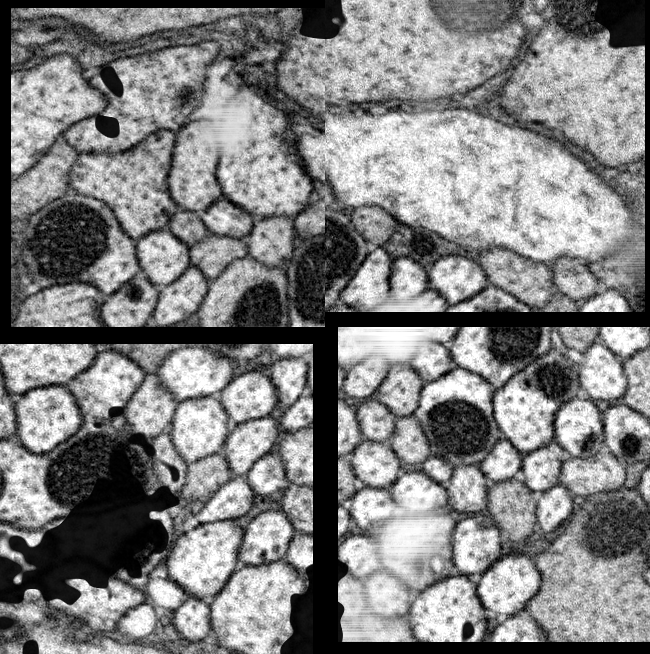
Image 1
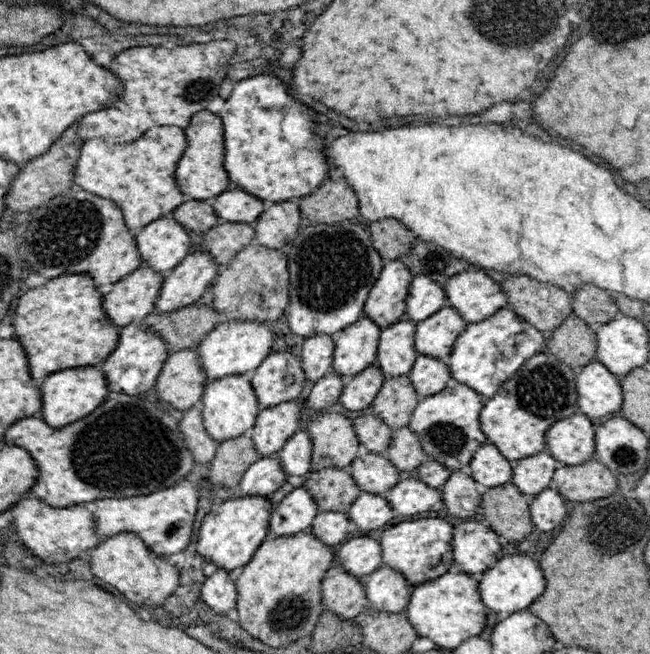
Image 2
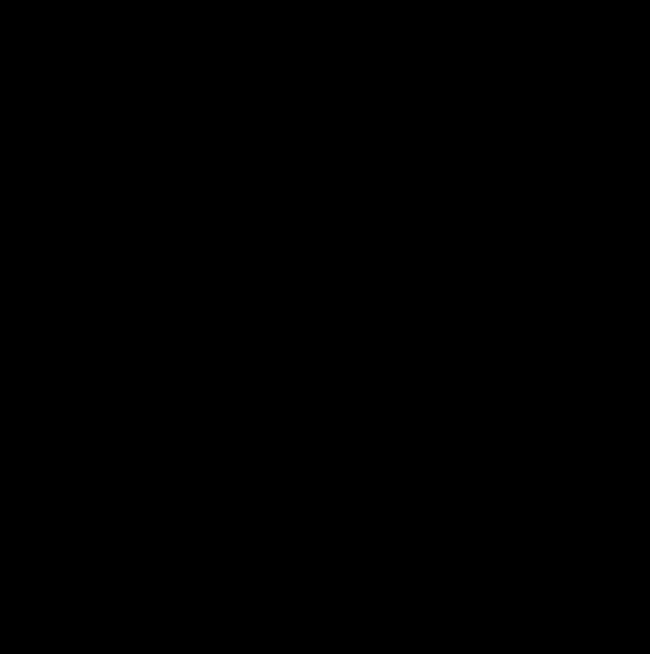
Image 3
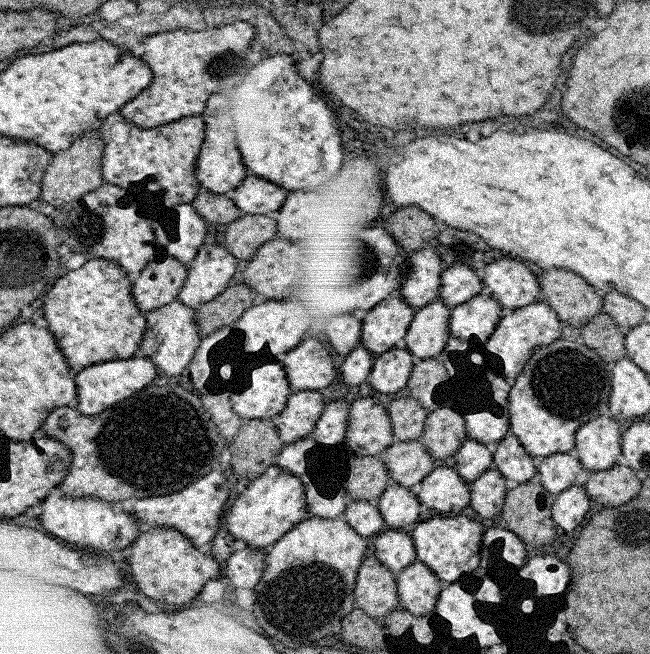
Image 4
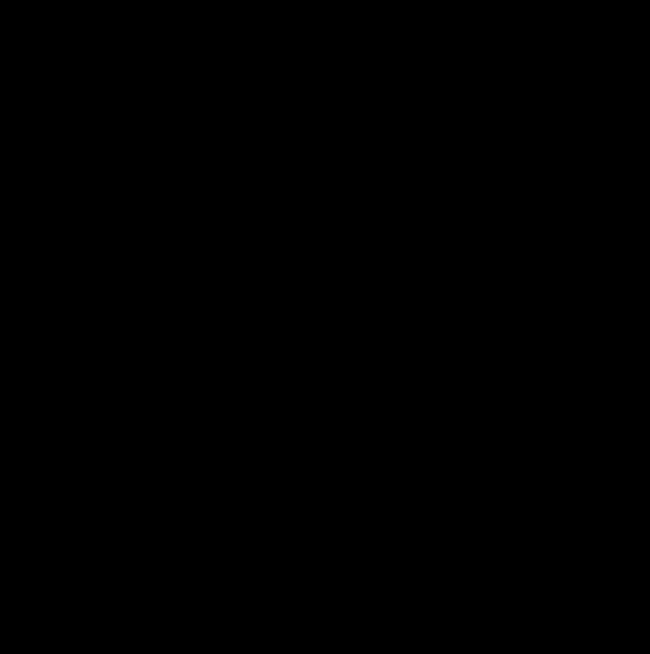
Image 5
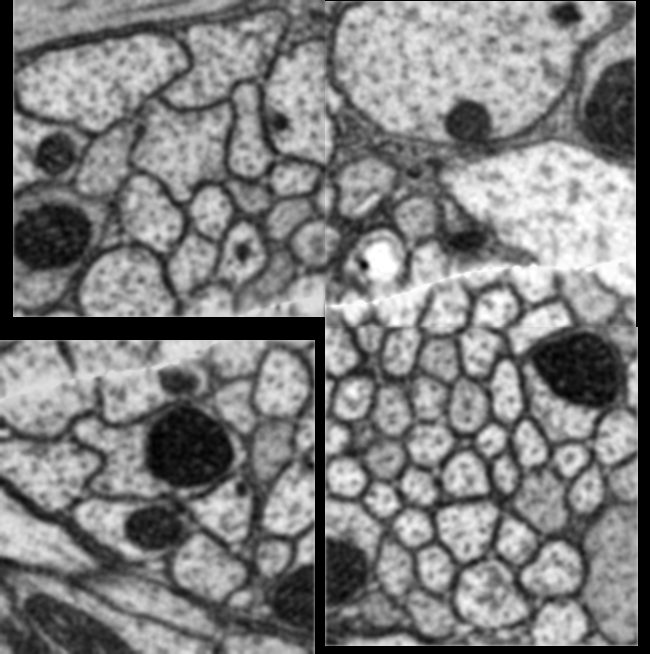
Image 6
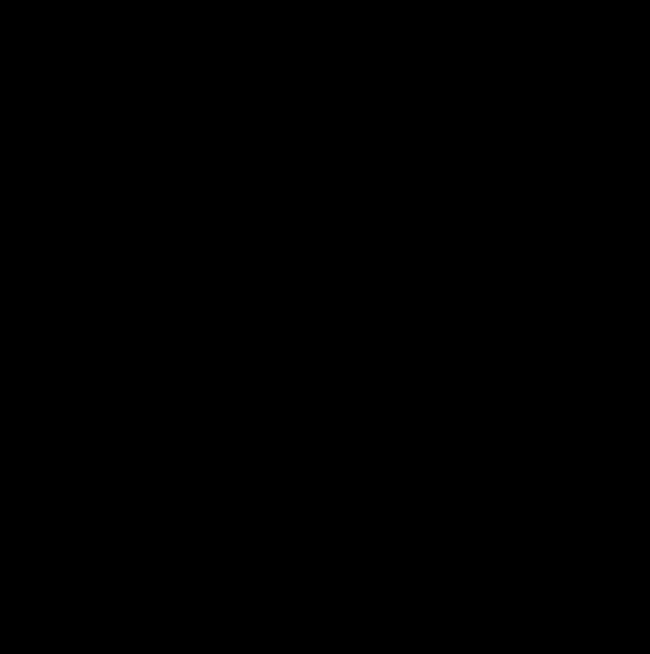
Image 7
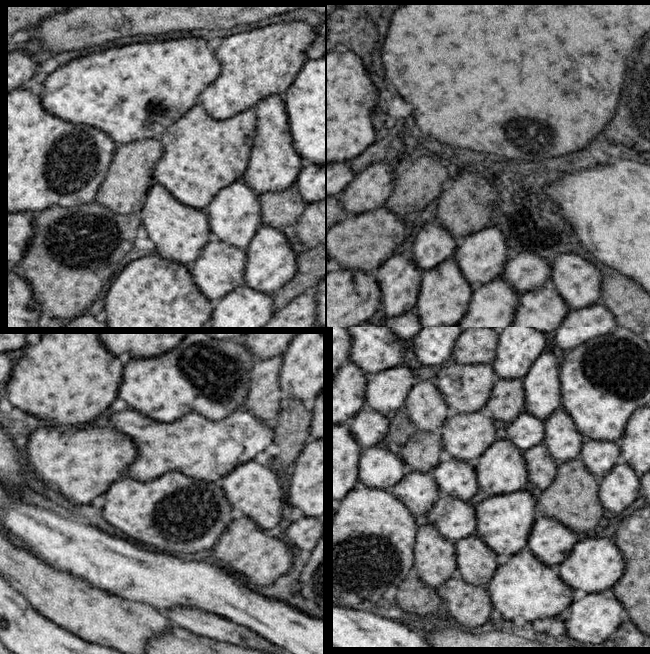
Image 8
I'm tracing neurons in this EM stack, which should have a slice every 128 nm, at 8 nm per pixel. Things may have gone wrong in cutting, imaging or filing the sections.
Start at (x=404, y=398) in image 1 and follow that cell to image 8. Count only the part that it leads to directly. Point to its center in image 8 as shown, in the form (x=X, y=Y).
(x=478, y=344)

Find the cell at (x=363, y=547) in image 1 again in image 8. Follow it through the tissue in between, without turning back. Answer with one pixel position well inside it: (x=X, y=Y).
(x=455, y=519)

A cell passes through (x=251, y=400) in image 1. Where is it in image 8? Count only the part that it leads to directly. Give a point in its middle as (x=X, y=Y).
(x=374, y=347)

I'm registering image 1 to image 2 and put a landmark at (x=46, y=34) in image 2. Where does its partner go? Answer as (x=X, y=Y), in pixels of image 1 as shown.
(x=52, y=45)

